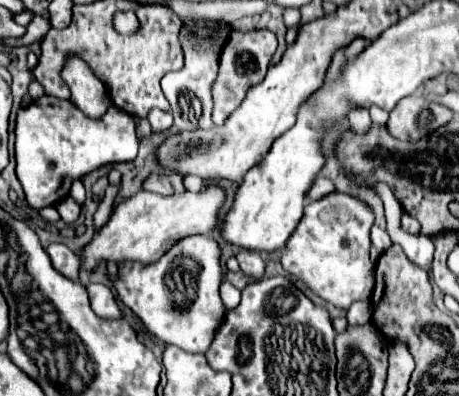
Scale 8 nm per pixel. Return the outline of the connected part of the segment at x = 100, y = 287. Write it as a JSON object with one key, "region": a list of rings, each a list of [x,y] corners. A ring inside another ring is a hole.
{"region":[[[90,283],[86,289],[90,295],[90,305],[98,313],[98,317],[104,317],[104,319],[120,319],[122,317],[122,311],[120,311],[110,287],[100,283]]]}

